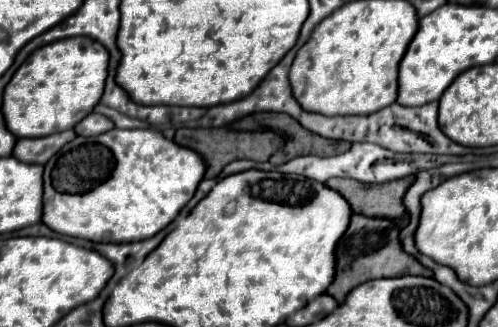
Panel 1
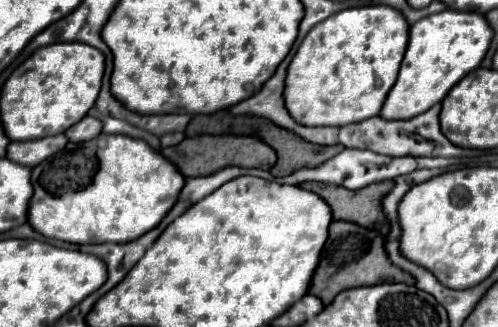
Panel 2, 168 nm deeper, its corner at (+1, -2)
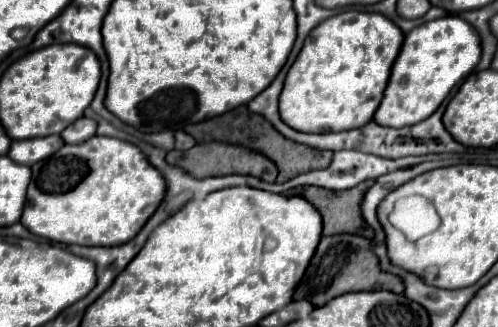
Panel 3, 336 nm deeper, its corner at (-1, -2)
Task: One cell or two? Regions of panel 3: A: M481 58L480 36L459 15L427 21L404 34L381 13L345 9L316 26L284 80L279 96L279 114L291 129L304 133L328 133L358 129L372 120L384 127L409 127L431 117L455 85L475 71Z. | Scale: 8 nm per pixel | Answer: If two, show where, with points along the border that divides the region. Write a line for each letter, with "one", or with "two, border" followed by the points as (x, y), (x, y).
A: two, border (405, 34), (399, 52), (391, 66), (381, 100), (373, 112), (373, 119)

